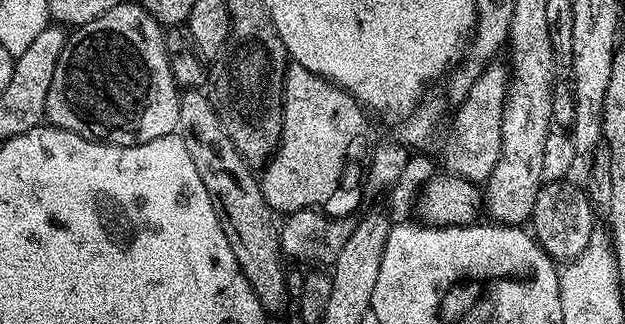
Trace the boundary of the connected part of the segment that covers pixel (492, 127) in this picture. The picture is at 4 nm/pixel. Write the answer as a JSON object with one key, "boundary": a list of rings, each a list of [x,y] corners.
{"boundary":[[[499,62],[488,64],[477,82],[473,82],[469,94],[458,105],[459,113],[456,114],[455,125],[451,128],[451,137],[443,148],[442,167],[446,171],[476,182],[485,182],[493,174],[493,166],[497,166],[503,146],[501,120],[503,104],[507,100],[508,83],[508,69],[504,65],[502,68]]]}

